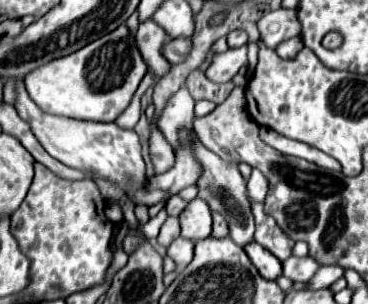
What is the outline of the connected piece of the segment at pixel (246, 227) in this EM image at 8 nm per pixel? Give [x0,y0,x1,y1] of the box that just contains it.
[195,142,255,248]

